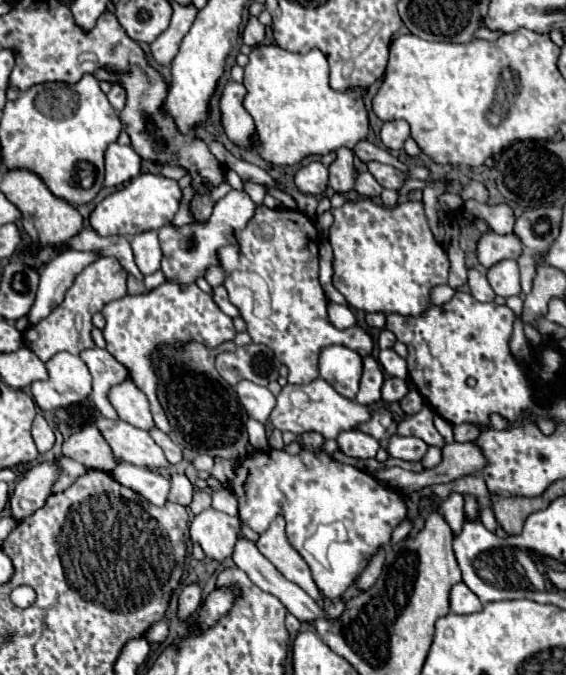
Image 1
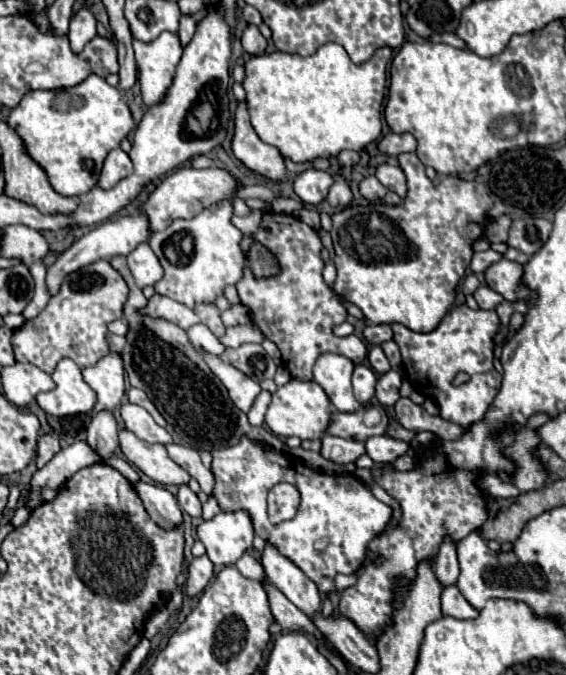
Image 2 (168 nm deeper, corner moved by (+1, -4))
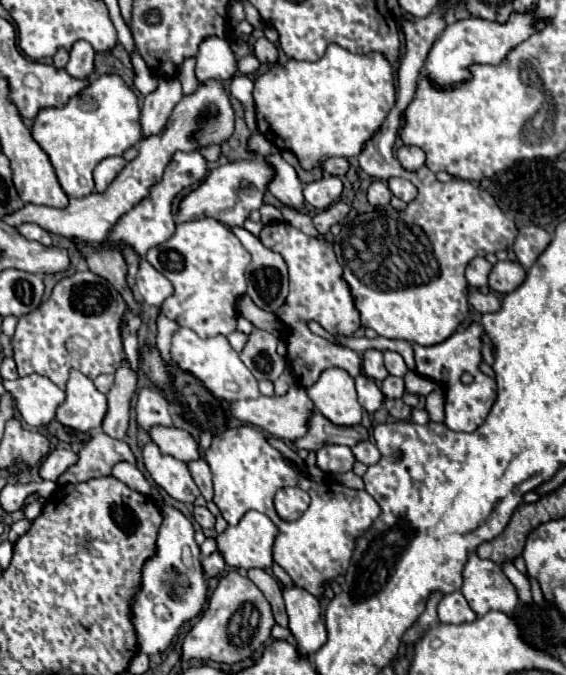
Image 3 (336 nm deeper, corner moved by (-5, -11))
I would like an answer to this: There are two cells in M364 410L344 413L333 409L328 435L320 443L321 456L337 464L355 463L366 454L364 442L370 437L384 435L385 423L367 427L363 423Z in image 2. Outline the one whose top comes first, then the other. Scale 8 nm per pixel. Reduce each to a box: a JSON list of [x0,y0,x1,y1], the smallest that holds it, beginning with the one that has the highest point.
[[328,409,386,442],[320,435,366,464]]

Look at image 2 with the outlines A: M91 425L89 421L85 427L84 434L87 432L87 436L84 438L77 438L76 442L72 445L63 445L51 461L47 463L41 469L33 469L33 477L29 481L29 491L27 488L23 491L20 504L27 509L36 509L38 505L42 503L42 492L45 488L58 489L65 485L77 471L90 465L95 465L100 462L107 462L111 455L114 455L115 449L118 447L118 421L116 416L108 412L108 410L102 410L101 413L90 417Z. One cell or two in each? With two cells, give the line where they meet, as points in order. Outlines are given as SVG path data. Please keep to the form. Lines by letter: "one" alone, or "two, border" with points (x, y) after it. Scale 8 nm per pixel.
A: two, border (84, 437), (88, 446), (101, 461)

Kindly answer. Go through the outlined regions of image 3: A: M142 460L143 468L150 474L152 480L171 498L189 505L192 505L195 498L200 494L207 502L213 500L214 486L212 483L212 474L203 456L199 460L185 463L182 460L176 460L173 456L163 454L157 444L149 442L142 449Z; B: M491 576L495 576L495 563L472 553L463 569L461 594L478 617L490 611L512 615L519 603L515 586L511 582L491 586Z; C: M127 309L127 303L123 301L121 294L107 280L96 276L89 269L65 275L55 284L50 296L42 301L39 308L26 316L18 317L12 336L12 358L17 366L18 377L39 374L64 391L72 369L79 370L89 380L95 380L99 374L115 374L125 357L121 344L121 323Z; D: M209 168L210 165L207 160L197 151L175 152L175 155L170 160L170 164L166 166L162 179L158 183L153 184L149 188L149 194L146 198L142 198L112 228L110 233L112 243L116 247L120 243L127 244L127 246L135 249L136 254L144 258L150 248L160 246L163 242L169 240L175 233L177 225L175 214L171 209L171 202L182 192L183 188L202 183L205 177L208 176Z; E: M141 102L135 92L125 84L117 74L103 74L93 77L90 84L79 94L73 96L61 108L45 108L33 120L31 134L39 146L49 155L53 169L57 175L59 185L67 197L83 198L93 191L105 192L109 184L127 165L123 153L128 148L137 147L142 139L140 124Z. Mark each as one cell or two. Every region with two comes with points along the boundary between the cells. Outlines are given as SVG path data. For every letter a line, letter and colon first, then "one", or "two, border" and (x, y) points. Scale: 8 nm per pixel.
A: two, border (187, 463), (188, 472), (200, 493)
B: one
C: one
D: one
E: two, border (122, 155), (105, 157), (93, 169), (92, 178), (96, 190)

